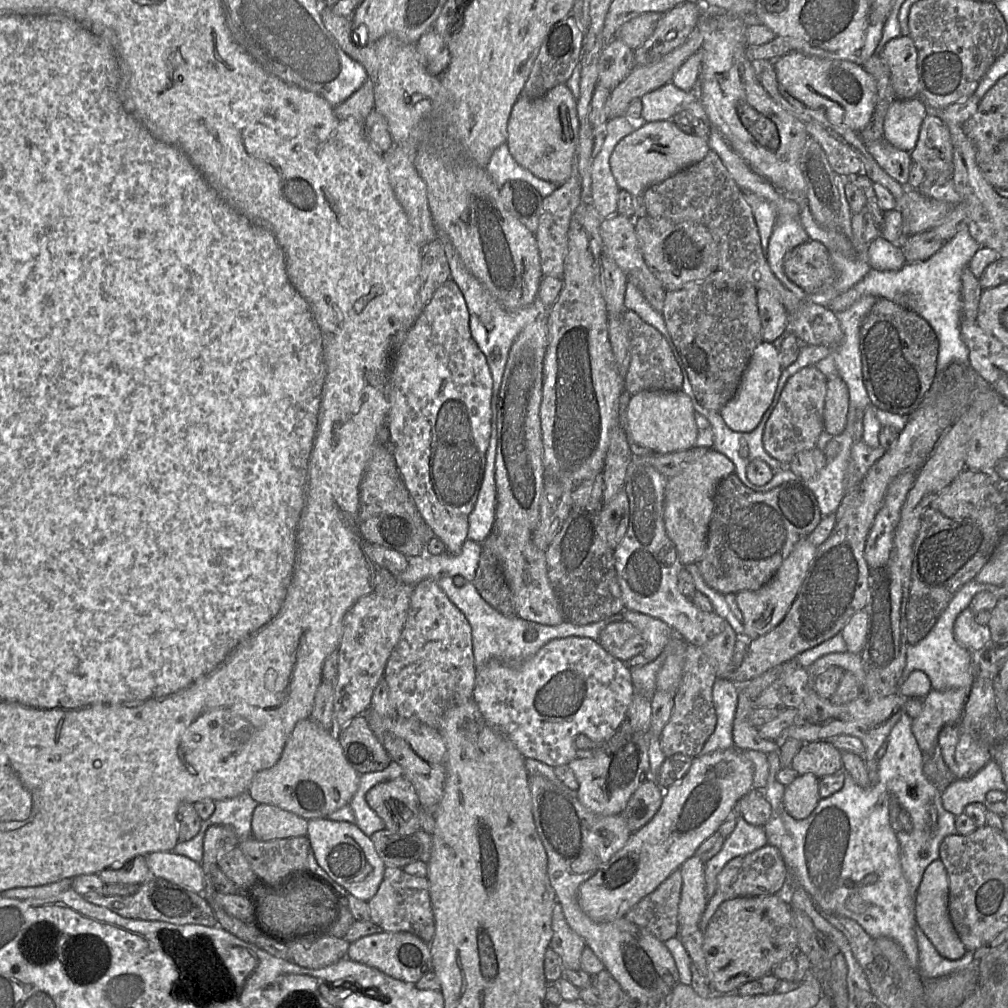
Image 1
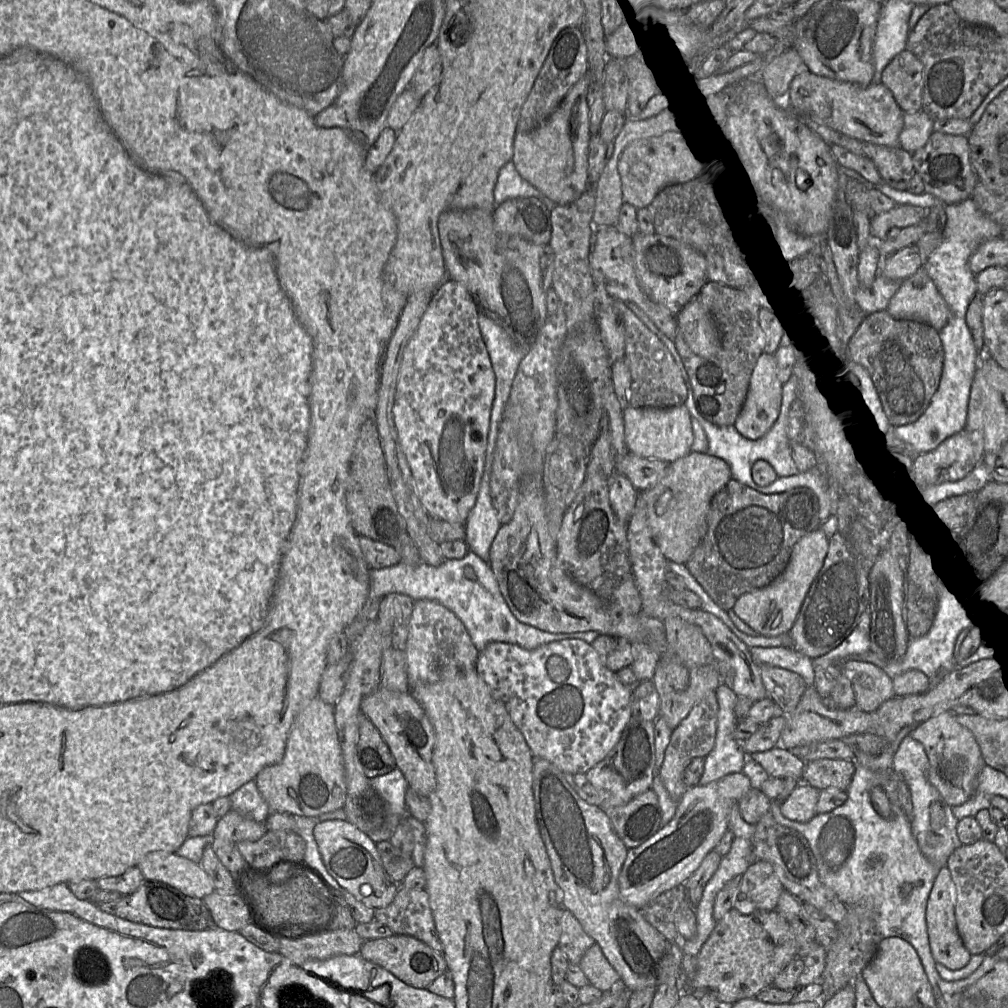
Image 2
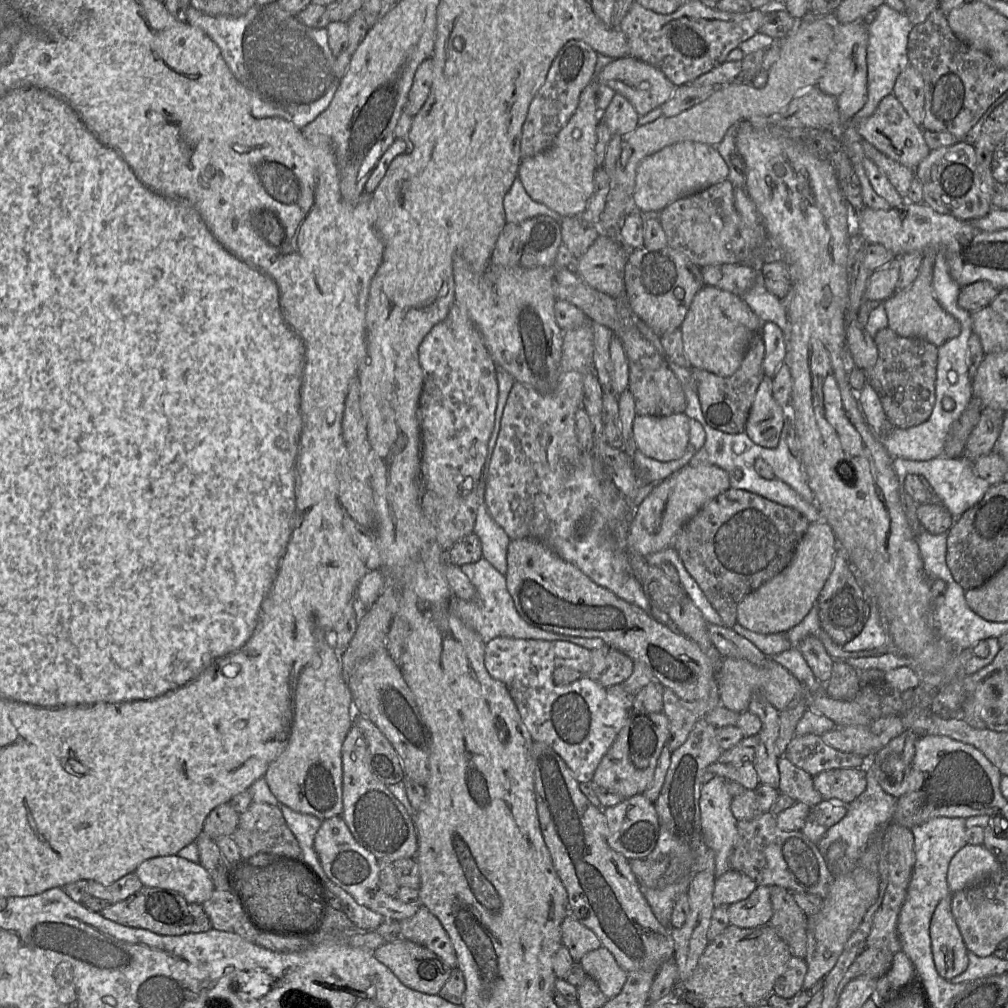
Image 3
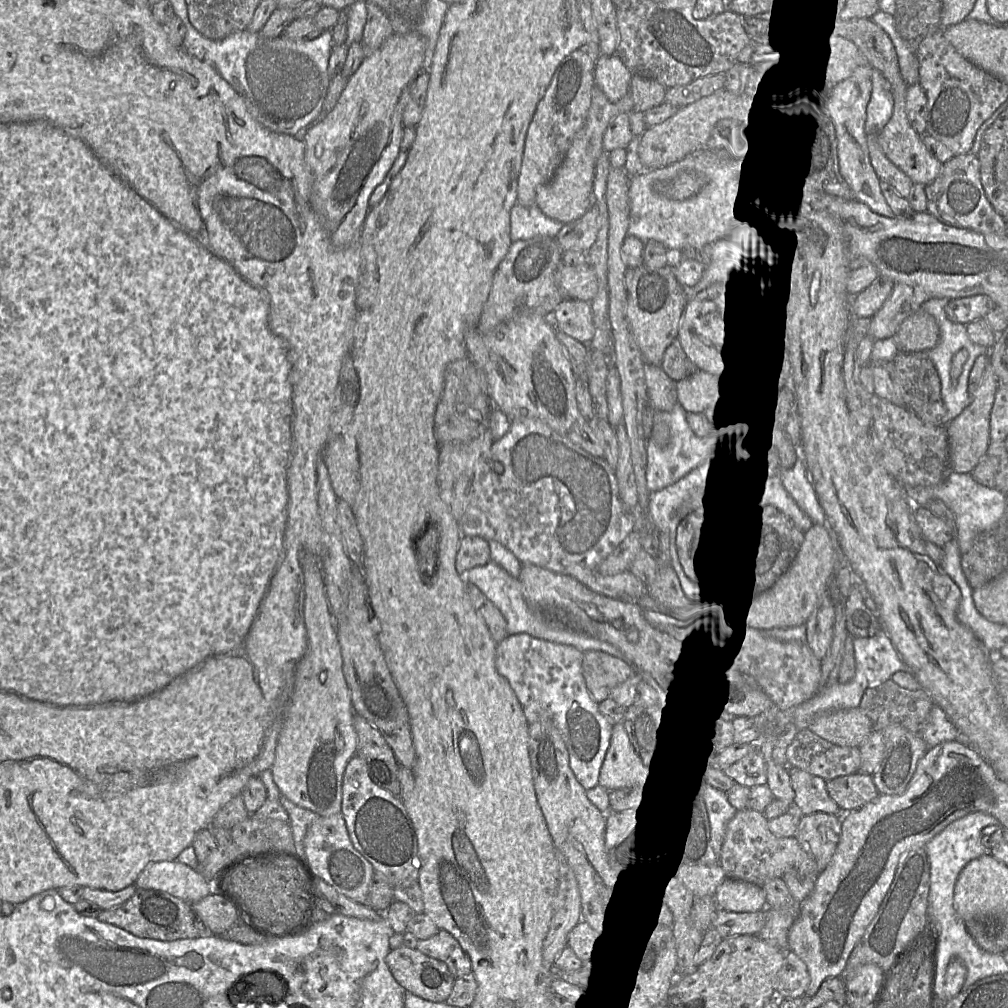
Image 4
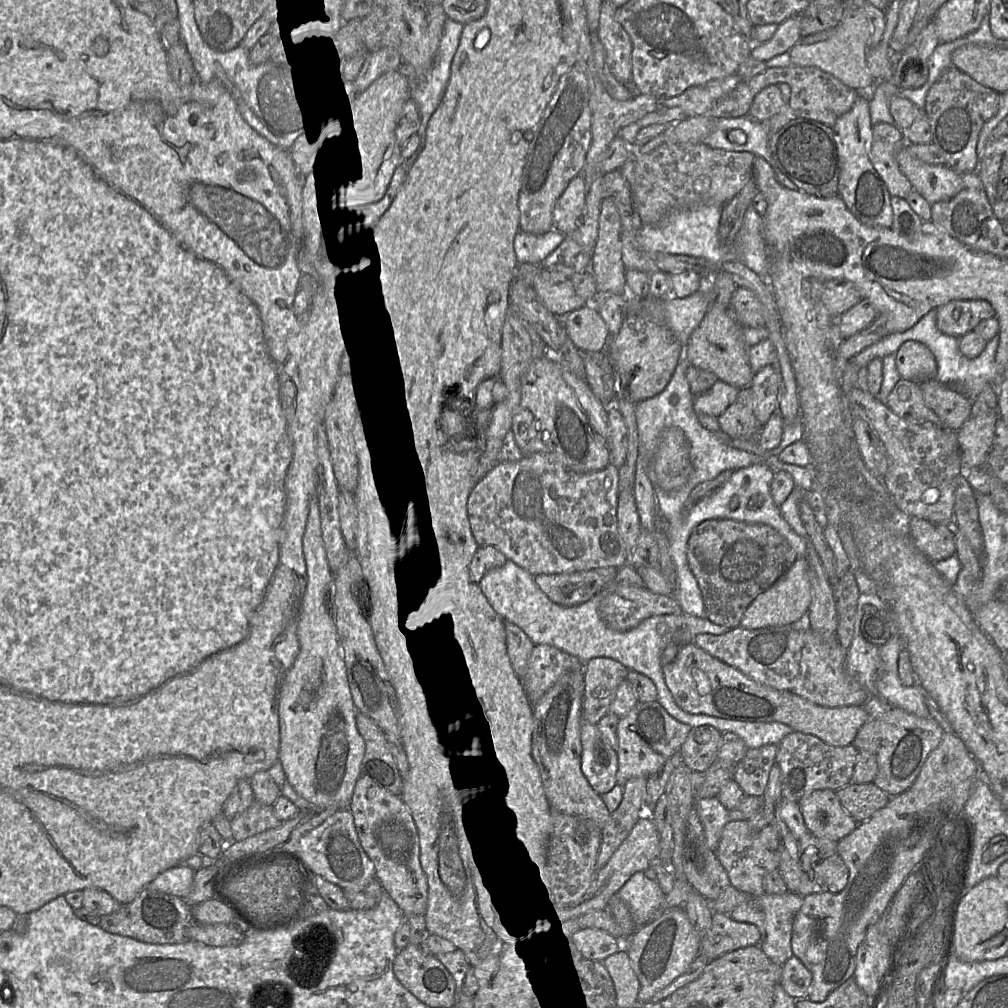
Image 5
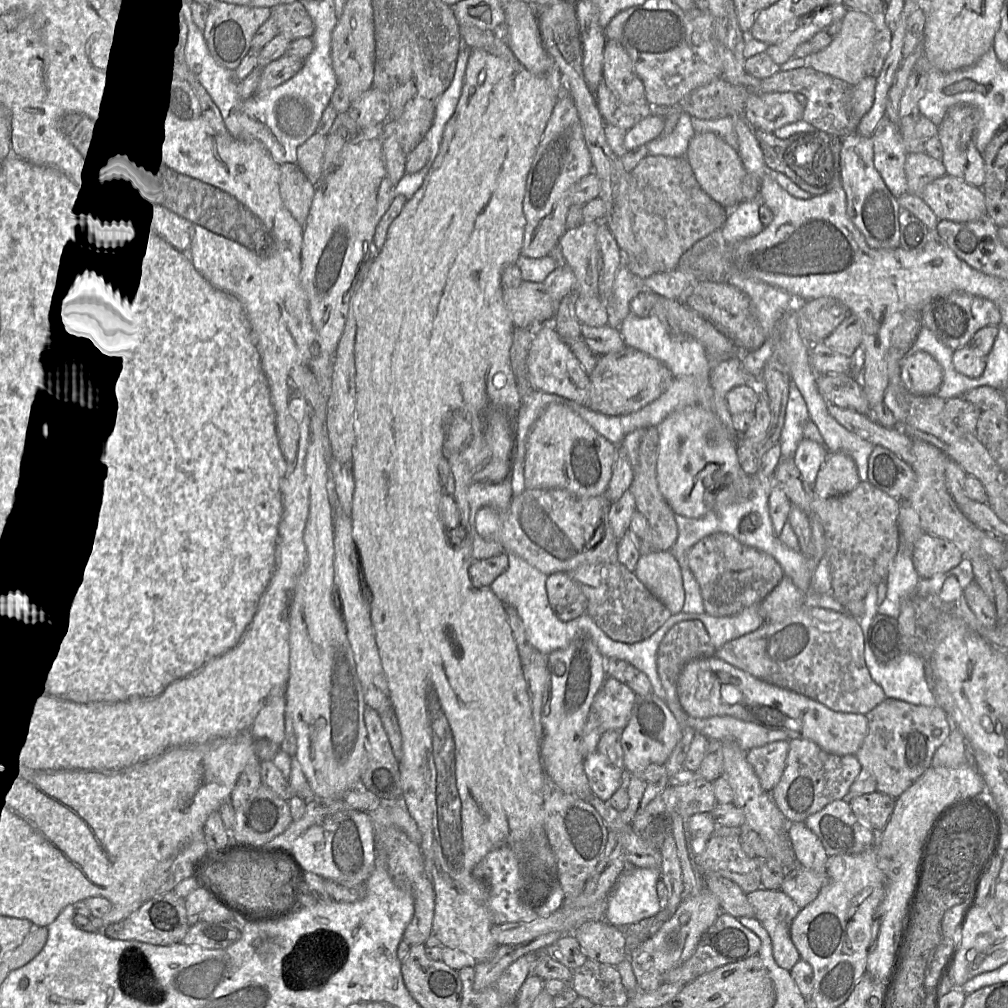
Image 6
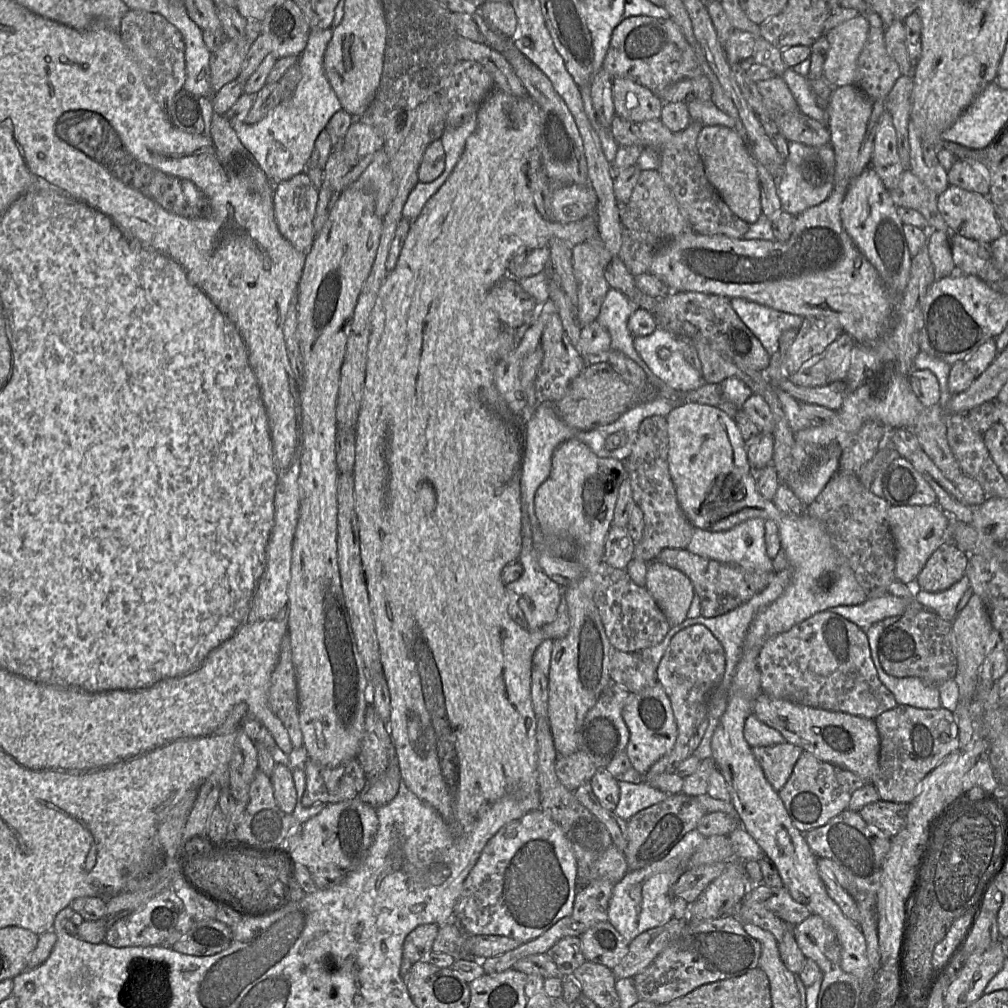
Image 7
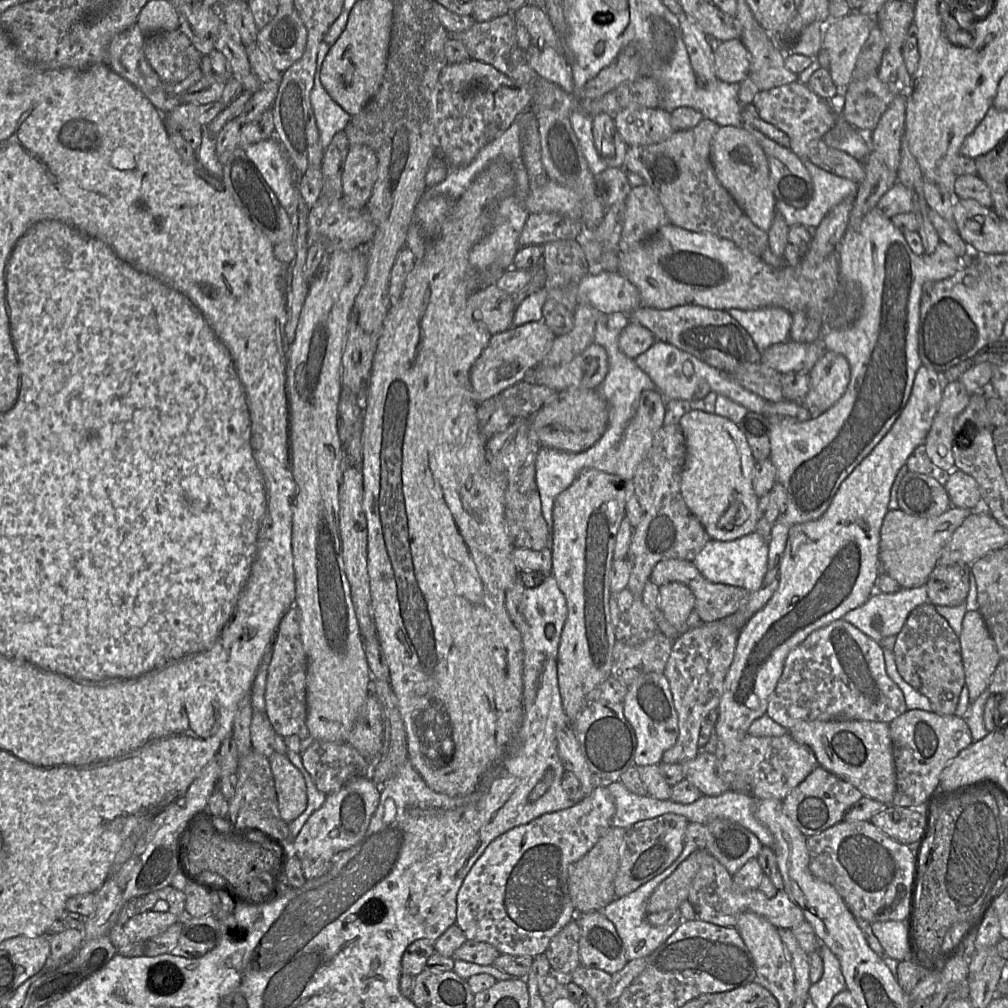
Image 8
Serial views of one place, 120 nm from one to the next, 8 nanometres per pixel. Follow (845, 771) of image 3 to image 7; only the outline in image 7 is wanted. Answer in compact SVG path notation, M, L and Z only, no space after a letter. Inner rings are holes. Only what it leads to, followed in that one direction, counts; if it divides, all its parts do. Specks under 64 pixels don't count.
M880 799L865 805L859 814L868 825L875 827L888 837L893 837L906 825L908 804Z

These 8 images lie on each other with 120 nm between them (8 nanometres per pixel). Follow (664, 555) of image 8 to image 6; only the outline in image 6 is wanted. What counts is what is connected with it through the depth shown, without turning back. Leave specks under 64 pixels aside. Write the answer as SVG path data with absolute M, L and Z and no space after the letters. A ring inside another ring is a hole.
M657 426L644 428L638 452L638 465L633 470L633 481L630 485L630 491L635 498L636 510L642 513L649 522L654 550L670 551L678 537L678 527L675 521L675 513L658 487L656 475L658 450L659 433Z

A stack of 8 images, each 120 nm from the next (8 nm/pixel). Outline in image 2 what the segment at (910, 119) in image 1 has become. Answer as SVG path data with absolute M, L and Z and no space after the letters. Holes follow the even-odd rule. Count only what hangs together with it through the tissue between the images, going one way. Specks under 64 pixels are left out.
M922 110L904 114L904 126L899 136L899 147L910 154L918 151L933 132L934 120Z

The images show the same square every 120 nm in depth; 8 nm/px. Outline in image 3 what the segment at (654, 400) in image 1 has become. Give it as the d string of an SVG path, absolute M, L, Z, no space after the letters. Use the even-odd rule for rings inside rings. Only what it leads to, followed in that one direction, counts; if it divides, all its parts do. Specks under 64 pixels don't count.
M684 412L664 417L637 415L633 422L637 449L661 462L681 458L689 446L689 420Z

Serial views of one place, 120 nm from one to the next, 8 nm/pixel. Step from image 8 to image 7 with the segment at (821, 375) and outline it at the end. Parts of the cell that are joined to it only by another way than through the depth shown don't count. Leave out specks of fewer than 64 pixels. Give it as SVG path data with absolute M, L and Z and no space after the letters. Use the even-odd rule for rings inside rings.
M842 332L823 353L827 369L828 383L844 381L847 377L851 362L851 351L856 344L847 333Z

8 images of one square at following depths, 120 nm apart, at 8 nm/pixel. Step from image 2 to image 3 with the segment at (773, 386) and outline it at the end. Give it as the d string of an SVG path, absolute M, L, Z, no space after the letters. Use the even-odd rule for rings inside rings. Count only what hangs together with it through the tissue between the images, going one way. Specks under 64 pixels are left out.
M764 375L757 389L745 432L757 445L776 448L784 426L784 408L772 395L773 378Z

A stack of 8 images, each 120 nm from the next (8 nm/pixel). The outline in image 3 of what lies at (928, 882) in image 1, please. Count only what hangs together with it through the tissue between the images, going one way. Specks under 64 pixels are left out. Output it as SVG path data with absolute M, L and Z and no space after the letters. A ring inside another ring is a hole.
M952 896L943 898L930 923L931 949L935 967L946 980L963 973L968 966L968 949L955 923Z

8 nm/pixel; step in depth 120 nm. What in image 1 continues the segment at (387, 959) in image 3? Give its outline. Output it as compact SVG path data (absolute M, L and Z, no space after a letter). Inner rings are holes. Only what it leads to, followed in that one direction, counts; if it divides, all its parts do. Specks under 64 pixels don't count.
M381 931L361 937L349 944L346 957L411 984L415 984L426 973L433 971L429 943L409 932Z

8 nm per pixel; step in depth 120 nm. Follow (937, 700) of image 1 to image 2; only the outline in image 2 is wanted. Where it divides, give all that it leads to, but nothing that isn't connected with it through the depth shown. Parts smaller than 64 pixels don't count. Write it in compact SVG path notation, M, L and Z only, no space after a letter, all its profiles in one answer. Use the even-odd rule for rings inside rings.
M942 712L928 720L918 724L908 735L920 742L928 758L929 768L927 772L928 782L936 788L948 806L955 807L967 802L975 792L976 780L982 768L986 765L980 748L973 734L956 719L953 712Z

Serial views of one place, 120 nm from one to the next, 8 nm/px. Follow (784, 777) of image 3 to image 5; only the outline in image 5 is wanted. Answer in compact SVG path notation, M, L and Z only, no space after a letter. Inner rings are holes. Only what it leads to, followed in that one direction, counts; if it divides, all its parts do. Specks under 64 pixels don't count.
M833 790L813 791L798 803L806 826L817 837L839 842L859 824L845 811Z

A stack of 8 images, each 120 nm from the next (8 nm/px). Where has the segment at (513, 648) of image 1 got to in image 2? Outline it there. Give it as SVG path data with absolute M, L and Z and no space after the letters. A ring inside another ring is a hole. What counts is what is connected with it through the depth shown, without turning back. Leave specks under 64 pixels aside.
M473 551L461 559L445 559L439 566L421 562L416 565L398 563L397 565L371 569L369 600L381 600L389 593L402 593L412 600L433 600L452 611L464 624L472 643L481 652L491 642L507 642L532 650L552 641L580 639L592 645L599 636L596 631L551 633L520 622L511 612L491 566ZM471 567L476 580L465 577L464 568Z

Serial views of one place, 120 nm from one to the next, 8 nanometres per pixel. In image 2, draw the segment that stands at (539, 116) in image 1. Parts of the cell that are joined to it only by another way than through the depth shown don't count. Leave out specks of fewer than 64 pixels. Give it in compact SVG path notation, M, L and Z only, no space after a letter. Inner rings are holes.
M589 75L583 76L567 93L560 106L529 132L518 131L514 137L512 162L520 175L557 205L576 201L590 186L588 155L590 112Z

